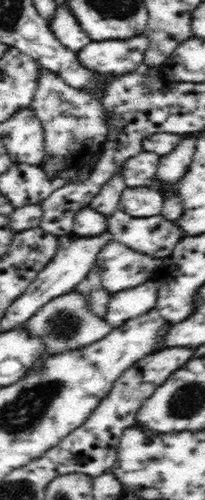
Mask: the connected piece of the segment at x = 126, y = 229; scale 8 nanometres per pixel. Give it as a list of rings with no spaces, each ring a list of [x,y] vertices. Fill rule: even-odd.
[[[114,212],[107,218],[108,230],[116,242],[122,242],[148,256],[170,256],[176,242],[186,236],[184,230],[164,216],[132,218],[124,212]]]

